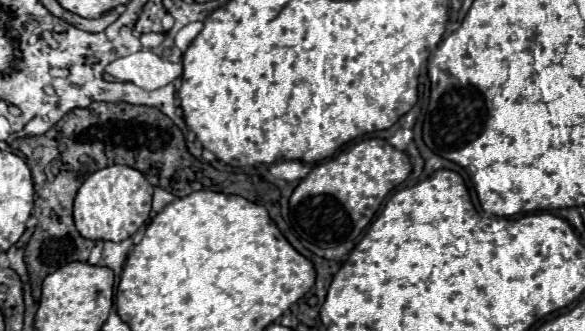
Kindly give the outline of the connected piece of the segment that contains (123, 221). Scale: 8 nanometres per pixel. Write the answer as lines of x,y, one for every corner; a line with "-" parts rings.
111,165
99,169
85,179
75,197
75,227
85,239
93,241
129,239
147,221
151,211
152,195
153,185
137,169
131,169
127,165

